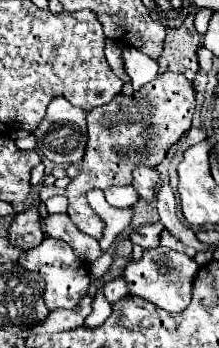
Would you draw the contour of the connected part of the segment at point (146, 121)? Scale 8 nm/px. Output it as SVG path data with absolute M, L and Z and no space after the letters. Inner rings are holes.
M173 72L159 74L153 82L145 84L139 92L125 96L119 94L105 106L99 106L87 114L87 128L89 128L89 142L85 148L85 156L79 162L79 176L69 182L65 189L58 189L55 185L42 186L39 198L46 201L54 195L61 194L68 198L67 213L75 226L93 236L103 236L103 222L97 214L89 208L87 192L89 190L105 190L109 186L125 186L133 182L131 172L137 166L157 166L163 162L165 152L191 128L191 116L195 112L195 90L193 84ZM129 148L131 150L119 150Z

